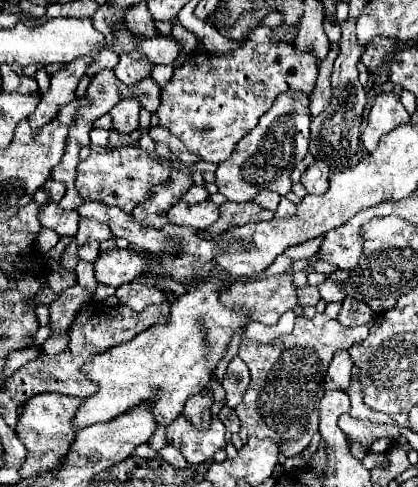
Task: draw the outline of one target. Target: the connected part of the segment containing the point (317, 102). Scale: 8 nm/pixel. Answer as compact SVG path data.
M331 43L331 49L323 61L319 61L319 77L317 77L317 87L311 97L311 115L317 117L331 101L331 71L333 71L333 61L339 55L339 45Z

